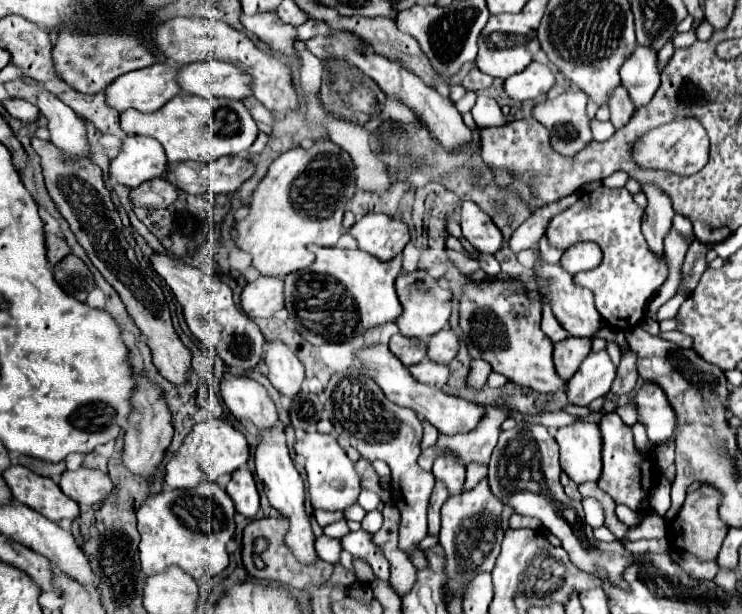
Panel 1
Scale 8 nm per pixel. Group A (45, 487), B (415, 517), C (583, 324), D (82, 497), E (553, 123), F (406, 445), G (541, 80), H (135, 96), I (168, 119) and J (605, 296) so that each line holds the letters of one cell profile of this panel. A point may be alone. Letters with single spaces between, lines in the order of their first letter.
A
B F
C
D
E
G
H
I
J

